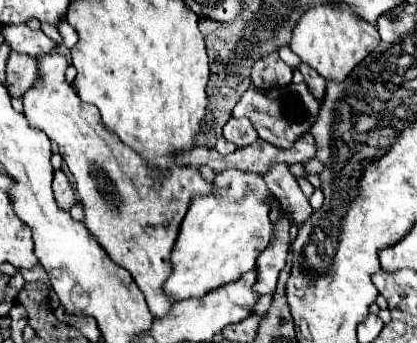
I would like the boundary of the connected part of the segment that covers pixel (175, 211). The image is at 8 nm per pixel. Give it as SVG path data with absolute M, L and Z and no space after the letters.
M42 55L38 73L42 81L26 91L24 115L32 127L44 131L58 143L60 155L66 161L76 181L76 191L84 205L84 223L92 237L104 247L112 261L130 271L136 285L142 289L154 317L164 317L172 301L164 295L162 285L168 279L170 251L178 237L180 223L194 195L216 193L214 181L206 181L196 167L174 165L166 177L154 177L150 165L142 161L134 149L126 147L114 133L106 131L100 113L94 105L80 101L76 91L64 77L68 67L62 55Z

